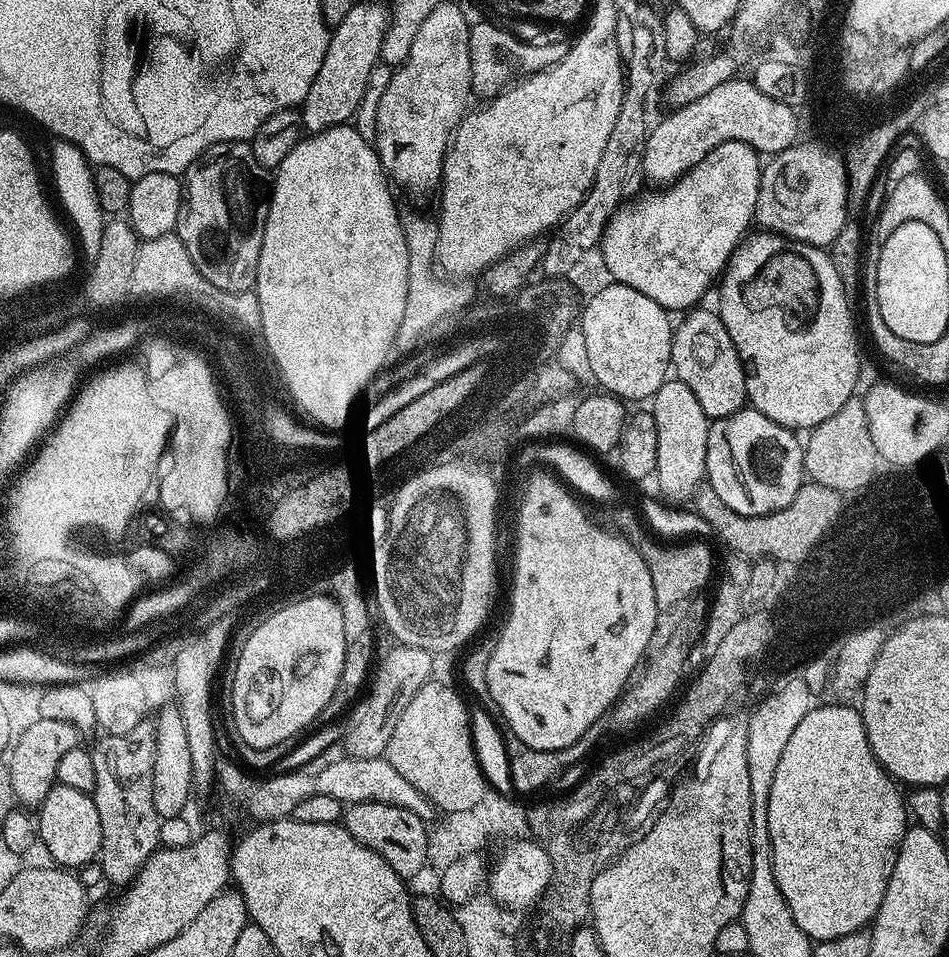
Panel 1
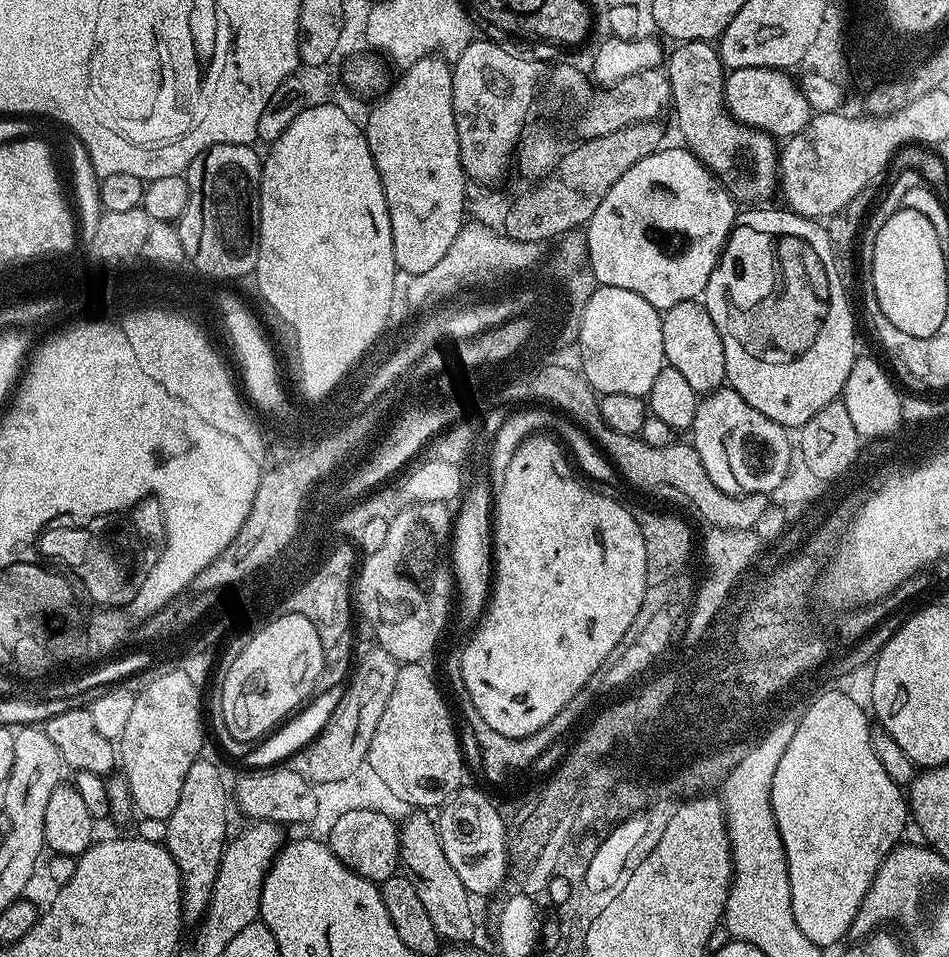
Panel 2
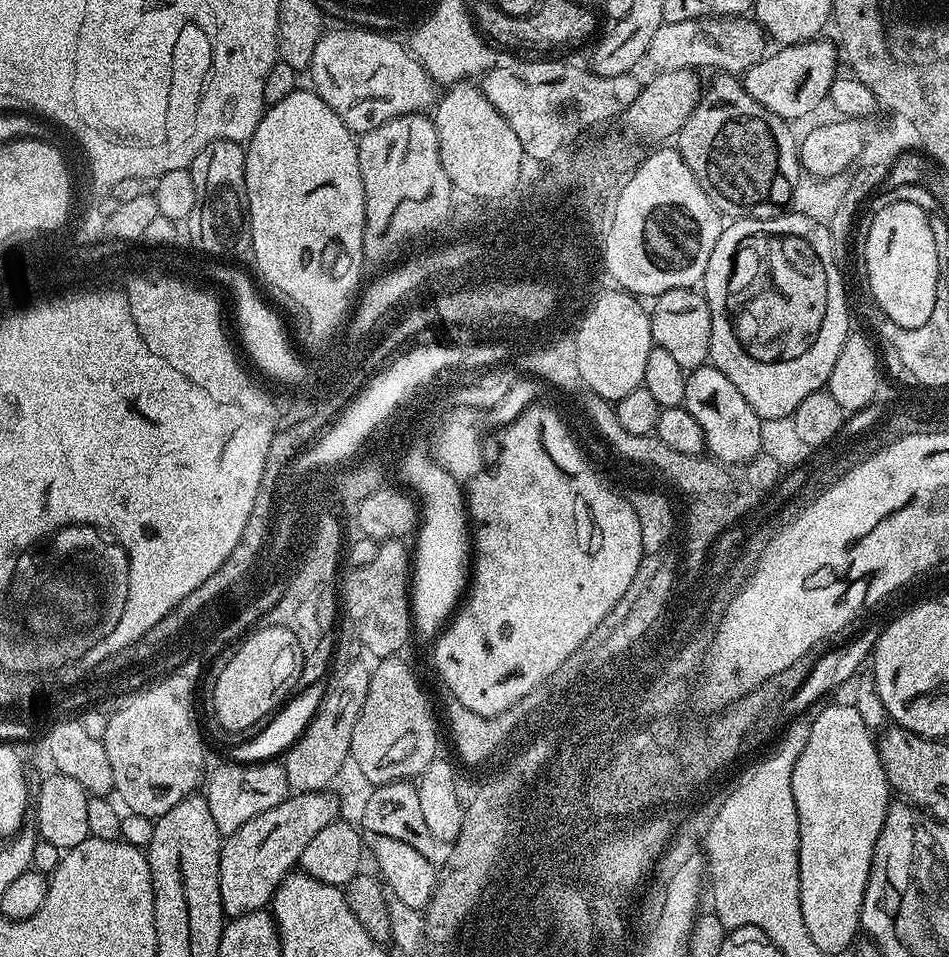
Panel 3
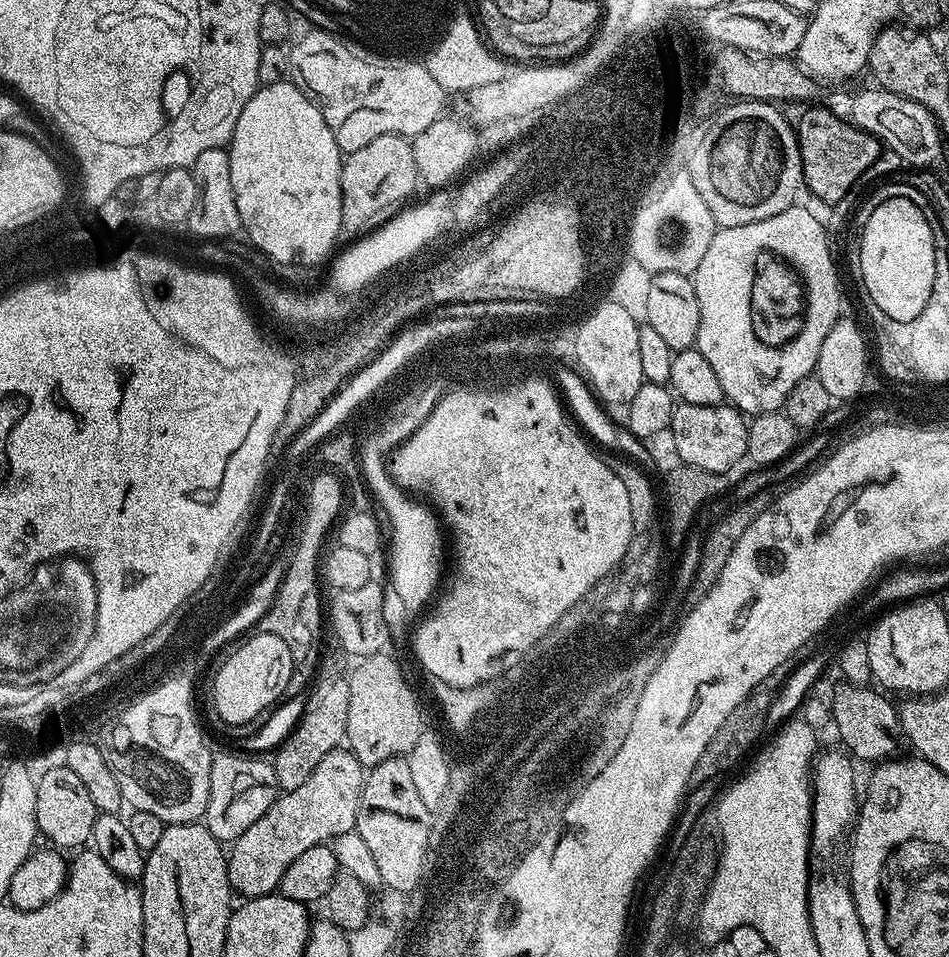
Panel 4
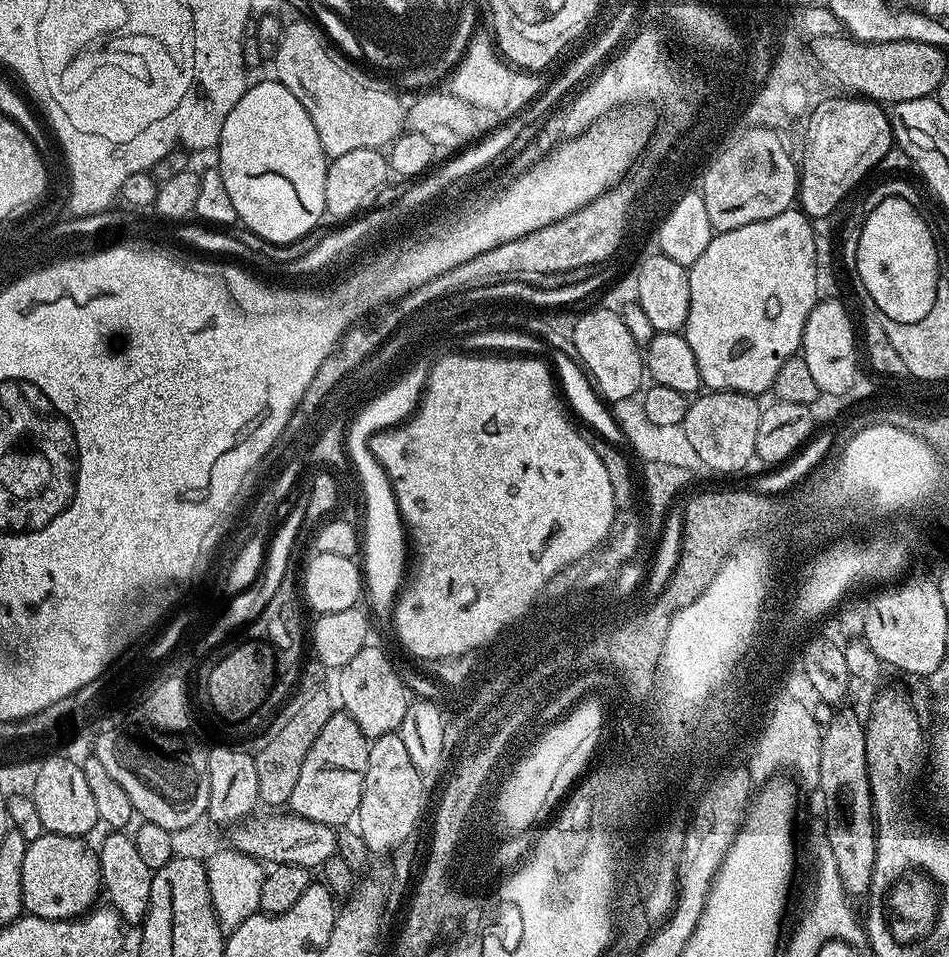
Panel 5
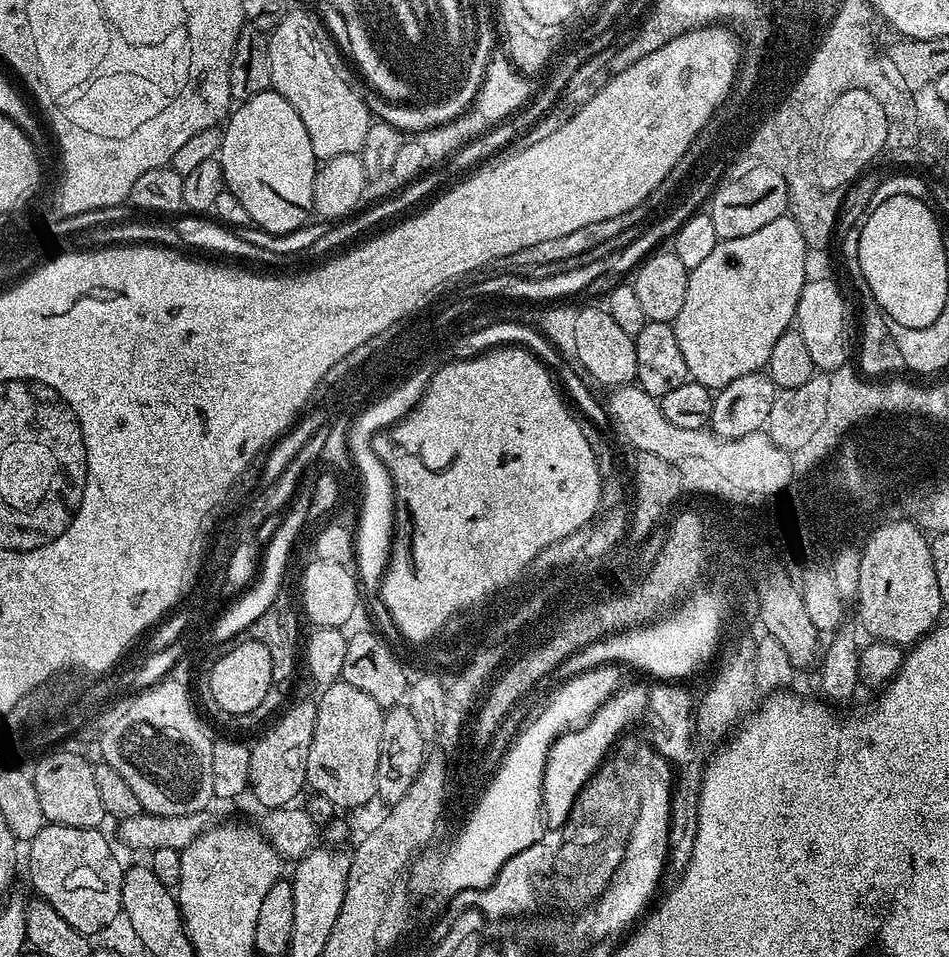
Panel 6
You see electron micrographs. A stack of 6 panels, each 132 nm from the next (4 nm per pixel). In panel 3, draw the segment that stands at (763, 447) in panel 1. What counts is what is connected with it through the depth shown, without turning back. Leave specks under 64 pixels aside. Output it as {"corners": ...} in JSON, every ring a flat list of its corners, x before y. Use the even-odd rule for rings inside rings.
{"corners":[[711,363,693,368,686,375,686,390,682,405,702,426,707,451,725,466,735,466,752,459,761,451,760,415,738,394,734,382,722,374,722,370,713,368]]}

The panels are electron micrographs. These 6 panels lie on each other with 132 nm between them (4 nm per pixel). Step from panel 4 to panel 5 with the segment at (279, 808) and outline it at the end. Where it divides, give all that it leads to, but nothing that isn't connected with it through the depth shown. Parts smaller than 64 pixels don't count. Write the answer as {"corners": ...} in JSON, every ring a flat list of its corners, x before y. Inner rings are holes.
{"corners":[[343,710,333,711,330,722,322,726,322,734,314,738,306,762,302,762,302,774,294,785,287,807,290,812,311,822,328,825,347,825,360,810,362,786,366,782,366,762,370,740,362,734,358,722]]}

